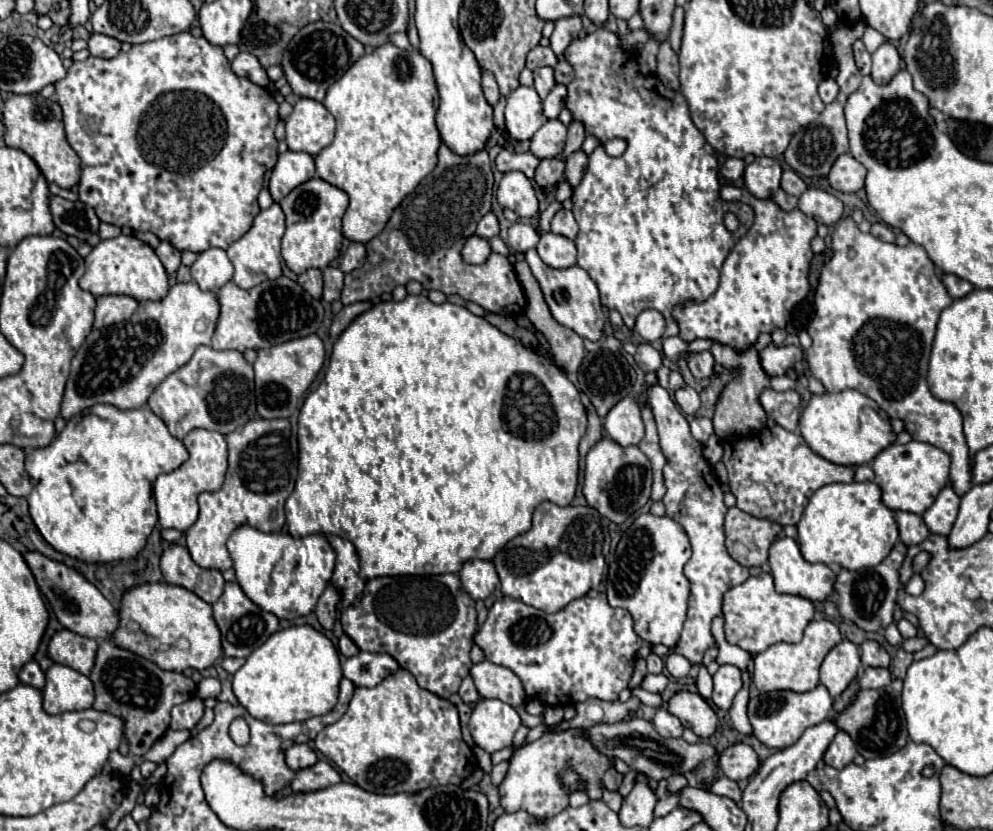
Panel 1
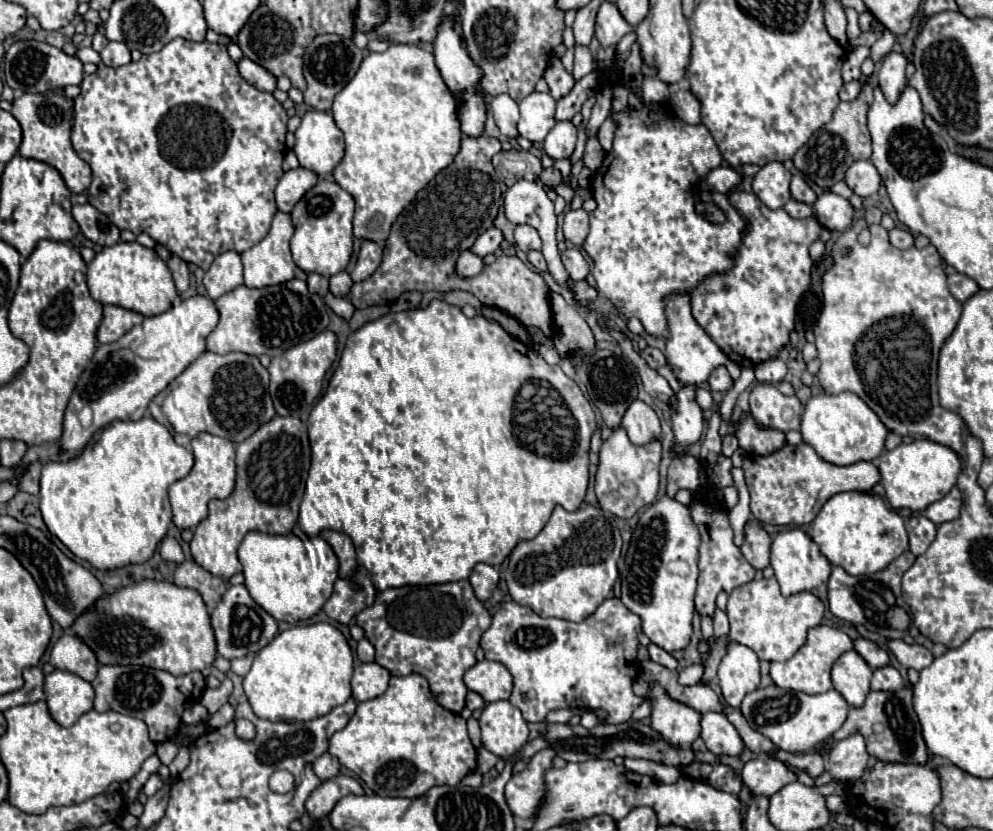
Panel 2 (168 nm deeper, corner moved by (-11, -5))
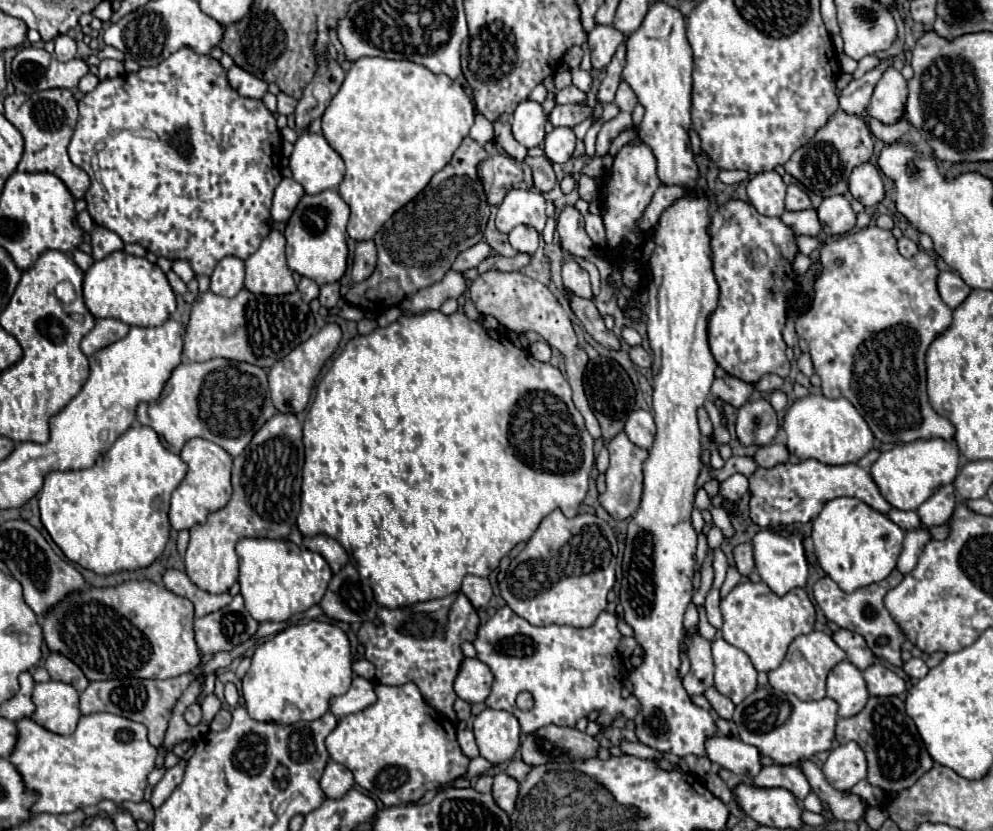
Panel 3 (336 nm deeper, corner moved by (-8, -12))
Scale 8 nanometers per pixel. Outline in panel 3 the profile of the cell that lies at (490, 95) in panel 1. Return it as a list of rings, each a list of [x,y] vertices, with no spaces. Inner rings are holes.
[[[501,114],[501,118],[497,118],[493,122],[495,126],[495,142],[509,154],[513,156],[515,160],[523,160],[527,156],[527,148],[521,146],[515,138],[513,138],[513,132],[511,132],[511,124],[513,124],[513,116],[511,114]]]

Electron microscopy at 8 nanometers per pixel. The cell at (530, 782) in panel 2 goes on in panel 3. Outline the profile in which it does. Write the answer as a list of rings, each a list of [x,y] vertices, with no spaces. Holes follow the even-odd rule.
[[[505,772],[495,774],[495,782],[493,782],[493,798],[497,802],[497,806],[501,806],[507,814],[511,814],[515,810],[515,802],[517,802],[517,794],[519,794],[519,782],[511,776],[507,776]]]

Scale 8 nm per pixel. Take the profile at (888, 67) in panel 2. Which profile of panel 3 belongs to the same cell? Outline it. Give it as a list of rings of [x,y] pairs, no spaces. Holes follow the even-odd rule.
[[[889,66],[875,86],[871,96],[869,114],[883,124],[893,124],[903,116],[907,98],[907,80],[899,70]]]

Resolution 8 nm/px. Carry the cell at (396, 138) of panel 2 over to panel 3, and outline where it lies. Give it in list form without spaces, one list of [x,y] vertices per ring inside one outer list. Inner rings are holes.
[[[359,58],[323,114],[323,136],[347,166],[343,182],[339,184],[339,196],[351,208],[347,234],[357,242],[373,240],[381,226],[401,206],[413,200],[429,184],[433,174],[449,164],[461,140],[473,126],[473,120],[475,108],[459,80],[451,80],[447,74],[435,74],[409,60]]]

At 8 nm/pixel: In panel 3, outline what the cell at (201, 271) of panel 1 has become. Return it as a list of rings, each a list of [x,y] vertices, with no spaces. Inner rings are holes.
[[[225,256],[213,270],[211,274],[211,286],[209,290],[225,296],[225,298],[233,298],[241,288],[243,288],[243,278],[245,278],[245,268],[243,268],[243,260],[233,258],[233,256]]]

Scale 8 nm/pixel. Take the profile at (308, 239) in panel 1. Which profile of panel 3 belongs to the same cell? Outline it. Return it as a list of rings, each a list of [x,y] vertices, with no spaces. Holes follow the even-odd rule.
[[[325,190],[319,194],[305,194],[293,216],[287,222],[287,264],[293,272],[315,280],[319,286],[337,282],[347,268],[347,226],[349,206],[335,190]]]

